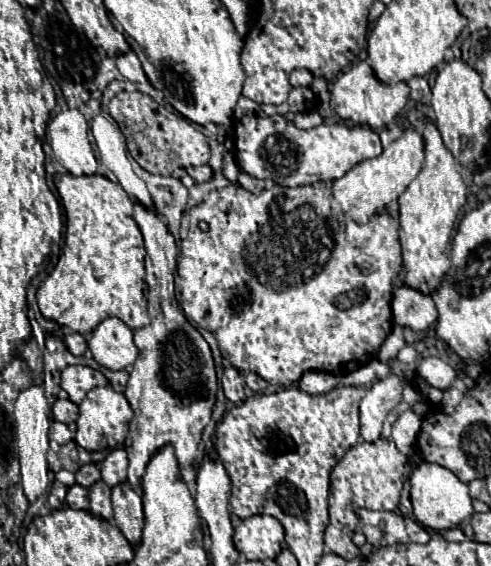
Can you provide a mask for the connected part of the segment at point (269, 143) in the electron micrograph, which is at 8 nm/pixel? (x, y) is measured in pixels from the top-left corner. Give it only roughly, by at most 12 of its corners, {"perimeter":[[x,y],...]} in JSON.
{"perimeter":[[246,115],[244,173],[286,187],[336,181],[382,153],[366,127]]}

